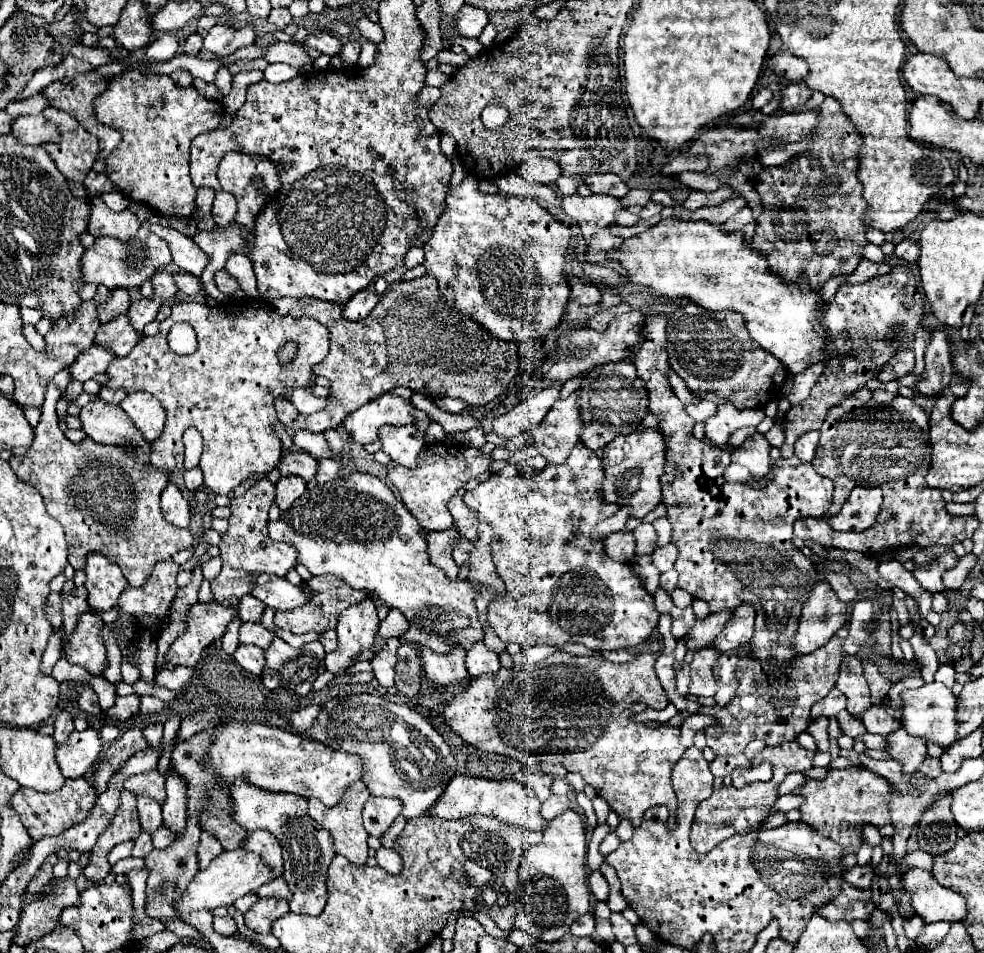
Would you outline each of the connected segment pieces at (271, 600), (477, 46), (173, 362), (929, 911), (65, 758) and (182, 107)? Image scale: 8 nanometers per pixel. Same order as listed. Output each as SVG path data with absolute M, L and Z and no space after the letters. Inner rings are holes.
M259 575L251 595L261 599L267 607L275 611L291 611L295 607L303 607L305 603L309 603L301 587L289 583L285 577L275 575Z
M463 36L453 37L451 44L461 45L470 57L475 57L484 49L478 39L466 38Z
M229 299L225 303L173 303L171 307L171 317L161 321L161 333L155 337L143 337L129 355L125 357L115 357L111 367L107 369L109 387L113 389L127 389L129 393L135 391L147 391L153 397L159 399L167 413L165 429L151 443L149 451L149 461L151 465L163 469L163 471L179 471L183 467L183 441L181 435L187 427L195 427L203 435L203 455L201 455L201 471L205 477L205 487L209 487L213 493L219 495L229 495L247 475L247 469L237 469L237 463L219 463L219 453L225 449L225 443L229 443L229 399L231 397L245 397L249 391L275 391L275 395L283 395L287 387L307 387L311 381L311 367L317 365L319 361L325 359L329 351L329 335L323 325L319 325L315 319L309 317L279 317L275 315L275 309L265 301L265 299ZM185 321L189 323L195 333L197 333L197 351L191 355L177 355L169 349L167 345L167 331L179 323ZM285 341L295 341L299 351L297 357L287 363L279 365L277 363L277 351Z
M907 869L901 875L903 891L911 897L911 905L917 915L927 923L935 921L961 921L967 915L965 899L953 889L943 887L933 873L923 869Z
M85 729L85 731L73 731L67 747L55 749L57 763L61 767L61 773L71 779L85 777L95 771L97 759L101 755L101 737L97 729Z
M125 69L119 77L113 77L109 89L101 97L97 97L93 105L95 117L101 123L117 129L123 137L119 147L106 158L107 177L131 201L141 201L165 217L171 215L191 217L197 205L195 205L195 187L189 177L189 147L197 135L219 127L223 119L223 105L201 97L193 85L179 87L177 83L173 83L169 75L143 77L137 69Z

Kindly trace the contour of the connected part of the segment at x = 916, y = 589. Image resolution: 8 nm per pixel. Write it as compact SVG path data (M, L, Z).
M892 560L886 563L879 563L877 567L880 577L892 583L895 587L899 587L907 595L911 595L917 605L919 605L919 611L923 615L927 615L927 611L931 609L931 593L925 591L912 573L905 569L903 564L897 560Z

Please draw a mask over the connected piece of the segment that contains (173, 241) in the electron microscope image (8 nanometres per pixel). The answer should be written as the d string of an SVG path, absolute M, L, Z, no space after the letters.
M151 225L151 231L155 235L159 235L161 239L167 241L171 255L173 255L173 263L181 269L187 271L191 275L201 275L203 267L207 265L207 261L203 259L203 251L199 251L199 247L195 245L195 241L187 239L185 235L181 235L179 231L175 231L173 227L161 227L161 225Z

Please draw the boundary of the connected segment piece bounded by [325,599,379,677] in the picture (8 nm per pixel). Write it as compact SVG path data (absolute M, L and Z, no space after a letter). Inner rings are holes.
M367 599L359 605L353 605L343 611L337 623L339 647L333 653L325 655L325 667L329 673L349 675L355 665L355 657L363 651L369 651L375 645L379 633L379 619L375 613L373 599Z

